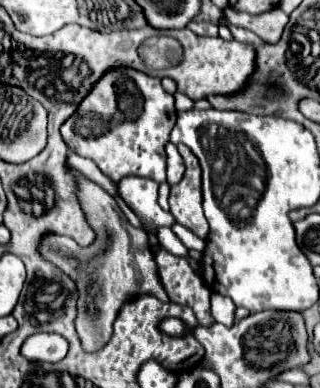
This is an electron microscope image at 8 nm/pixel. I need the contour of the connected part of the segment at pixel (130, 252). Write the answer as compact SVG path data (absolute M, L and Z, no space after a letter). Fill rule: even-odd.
M71 170L75 180L77 180L77 188L79 188L79 200L81 200L81 206L83 206L83 212L87 214L87 220L89 224L93 226L93 230L97 232L97 240L93 246L89 248L81 248L79 250L79 258L63 258L63 252L61 252L61 258L57 258L57 266L63 268L75 282L77 282L77 288L79 288L79 302L77 302L77 320L75 320L75 326L77 326L77 334L83 342L83 348L85 350L99 350L105 346L105 342L109 342L111 334L113 334L113 322L115 322L115 316L117 316L117 310L121 308L121 302L127 302L129 298L137 296L137 294L155 294L157 298L169 302L169 296L159 280L159 270L157 270L157 264L155 263L153 254L151 254L151 248L149 248L149 240L147 240L147 234L135 226L129 224L127 216L123 214L123 210L119 208L117 200L111 198L101 186L97 186L95 182L87 180L81 172L77 170Z

